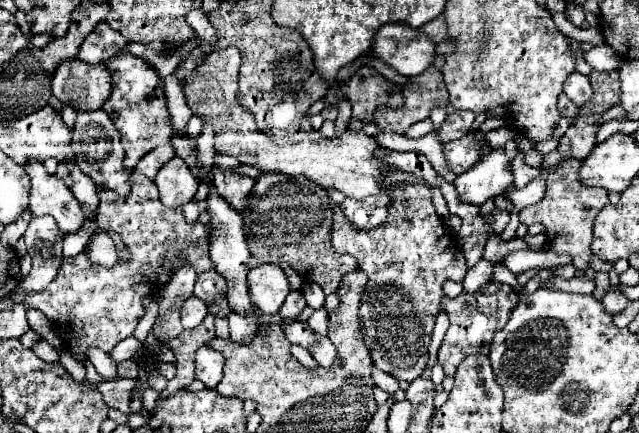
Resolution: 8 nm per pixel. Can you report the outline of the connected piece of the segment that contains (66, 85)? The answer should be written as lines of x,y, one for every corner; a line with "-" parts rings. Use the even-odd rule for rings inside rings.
81,60
61,62
53,74
53,96
73,110
99,110
111,94
111,78
105,66
89,66

